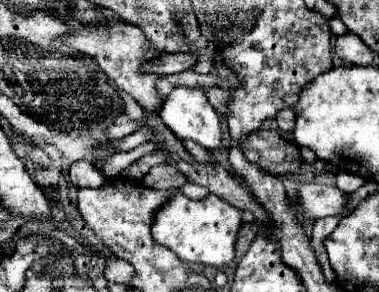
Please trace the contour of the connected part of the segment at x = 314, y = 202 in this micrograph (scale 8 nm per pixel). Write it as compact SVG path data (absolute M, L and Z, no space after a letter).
M303 184L299 190L299 204L307 218L339 216L347 210L349 194L337 186L323 184Z

